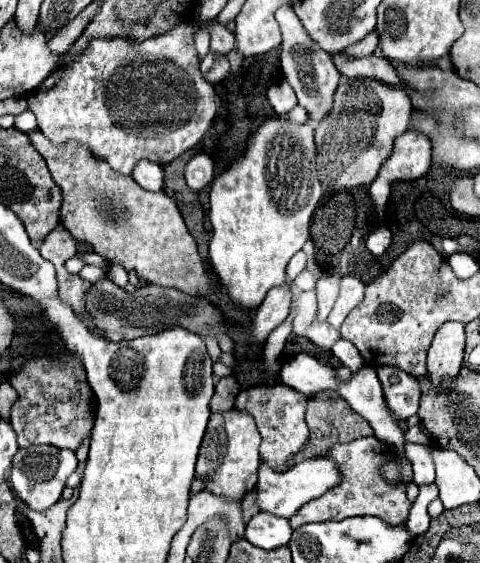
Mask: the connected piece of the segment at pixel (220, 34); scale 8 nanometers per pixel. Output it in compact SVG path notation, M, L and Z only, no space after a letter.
M217 19L205 21L203 25L209 27L211 51L213 51L213 53L223 53L223 55L227 55L227 53L235 47L235 35L233 35L233 31L229 31L225 25L217 23Z

